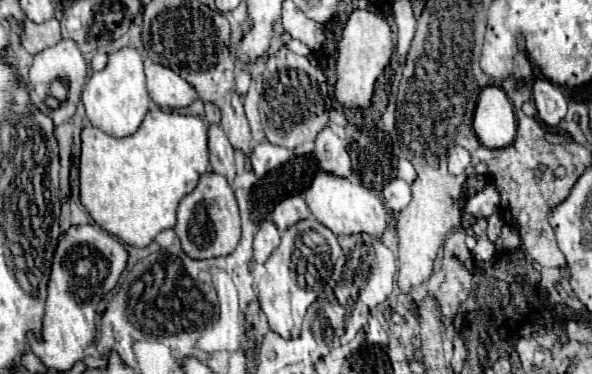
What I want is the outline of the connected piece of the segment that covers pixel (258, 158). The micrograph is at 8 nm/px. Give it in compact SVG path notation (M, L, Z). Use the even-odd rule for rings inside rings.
M268 141L256 145L252 149L252 171L258 175L258 177L264 177L268 171L280 167L282 163L286 163L290 157L290 151L286 147L278 147L278 145L272 145Z

